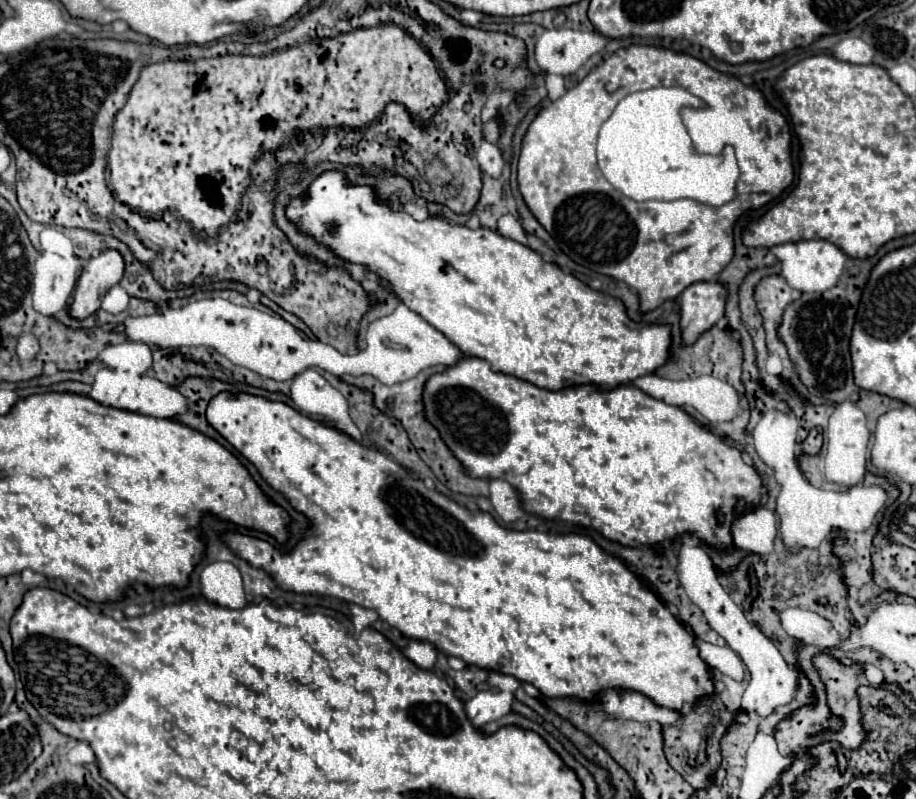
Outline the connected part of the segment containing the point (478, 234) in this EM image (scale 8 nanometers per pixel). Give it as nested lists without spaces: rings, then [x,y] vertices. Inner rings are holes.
[[[327,171],[321,177],[317,177],[311,187],[309,187],[309,195],[305,201],[295,199],[291,201],[291,205],[287,207],[287,217],[297,221],[299,227],[311,235],[315,235],[321,243],[329,245],[339,257],[351,261],[351,263],[359,263],[359,265],[367,265],[369,269],[375,269],[383,279],[387,279],[389,283],[393,283],[393,291],[401,297],[401,301],[411,309],[417,311],[425,321],[429,321],[433,327],[437,327],[445,337],[449,337],[467,357],[479,357],[483,361],[487,361],[493,371],[501,371],[507,375],[515,375],[519,379],[525,379],[537,387],[549,389],[549,391],[561,391],[565,387],[577,387],[577,385],[593,385],[601,391],[611,391],[619,385],[629,385],[639,377],[651,375],[655,373],[661,365],[667,363],[669,355],[671,355],[671,325],[657,325],[657,323],[649,323],[649,325],[639,325],[635,321],[629,319],[627,309],[623,305],[621,299],[615,299],[611,295],[605,295],[601,291],[591,289],[589,285],[581,283],[577,277],[563,273],[555,263],[545,263],[541,259],[539,253],[535,253],[533,249],[507,239],[503,235],[499,235],[497,231],[491,231],[487,227],[479,227],[479,229],[469,229],[465,225],[451,225],[449,221],[441,221],[435,217],[429,217],[425,221],[415,221],[411,219],[405,211],[395,213],[389,205],[381,203],[375,199],[373,189],[371,187],[351,187],[345,183],[345,175],[337,173],[337,171]],[[335,225],[335,233],[331,233],[329,229]]]

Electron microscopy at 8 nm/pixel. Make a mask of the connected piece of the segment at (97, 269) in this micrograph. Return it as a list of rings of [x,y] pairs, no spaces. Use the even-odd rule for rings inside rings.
[[[101,251],[97,257],[89,259],[77,279],[69,315],[79,321],[93,315],[101,307],[101,297],[121,281],[123,267],[123,259],[117,251]]]

